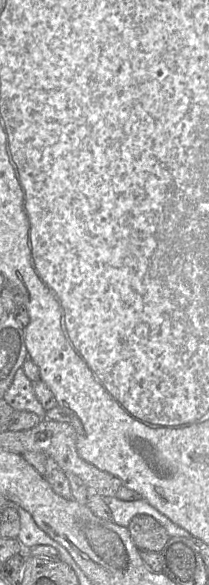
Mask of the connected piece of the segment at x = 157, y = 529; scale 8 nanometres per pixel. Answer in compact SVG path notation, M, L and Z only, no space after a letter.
M145 514L134 516L128 525L128 531L140 551L161 552L171 538L156 519Z

